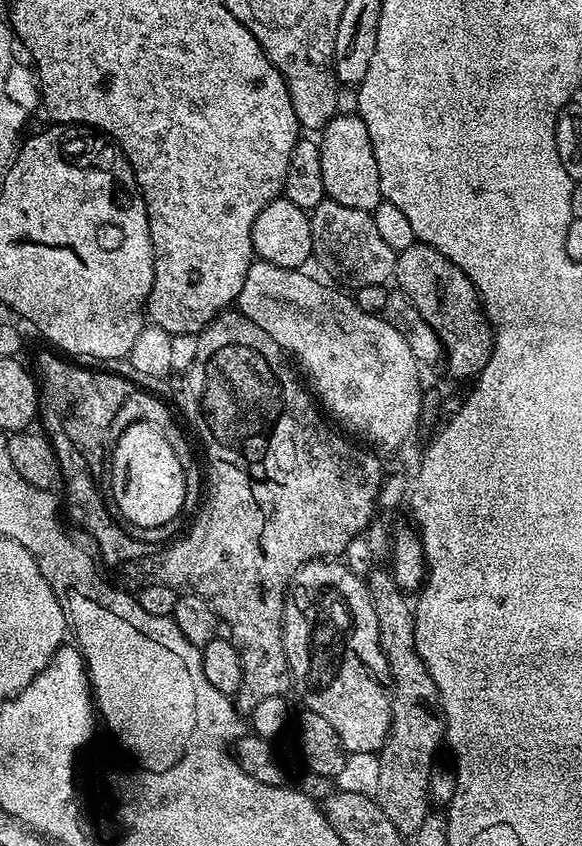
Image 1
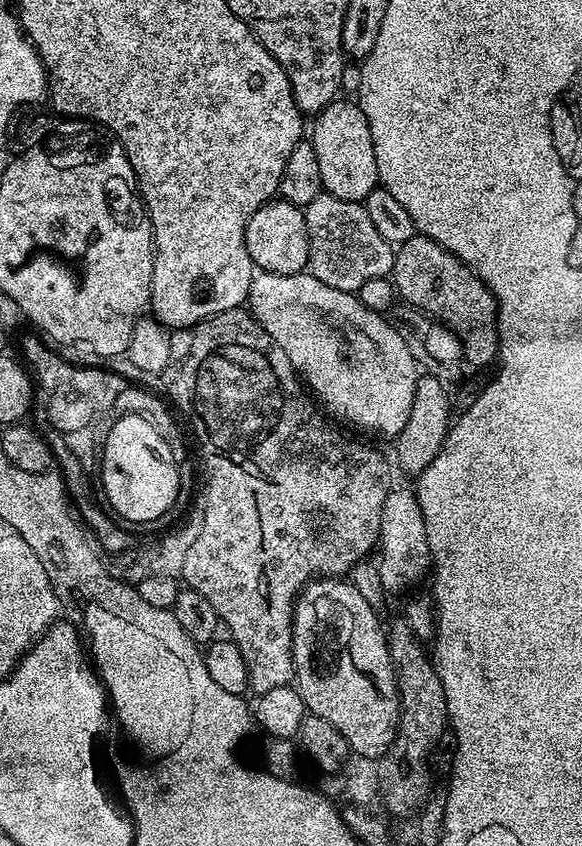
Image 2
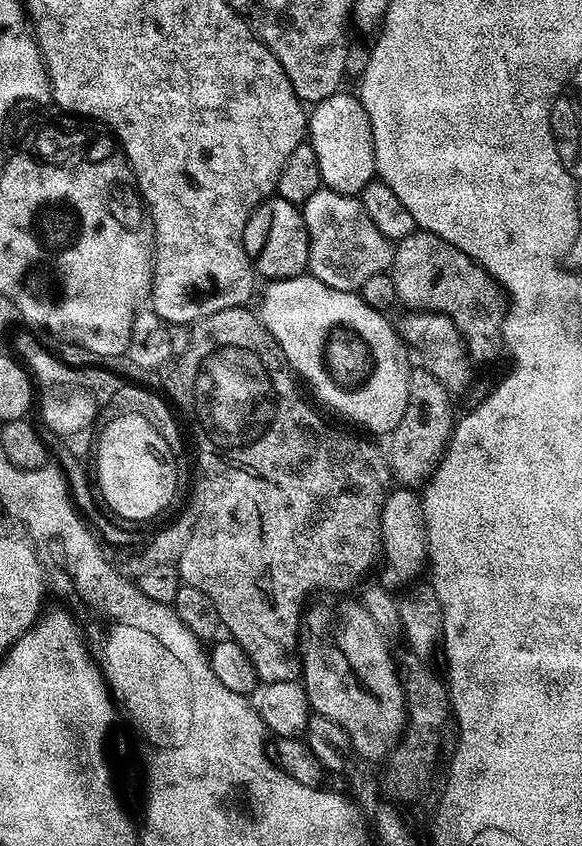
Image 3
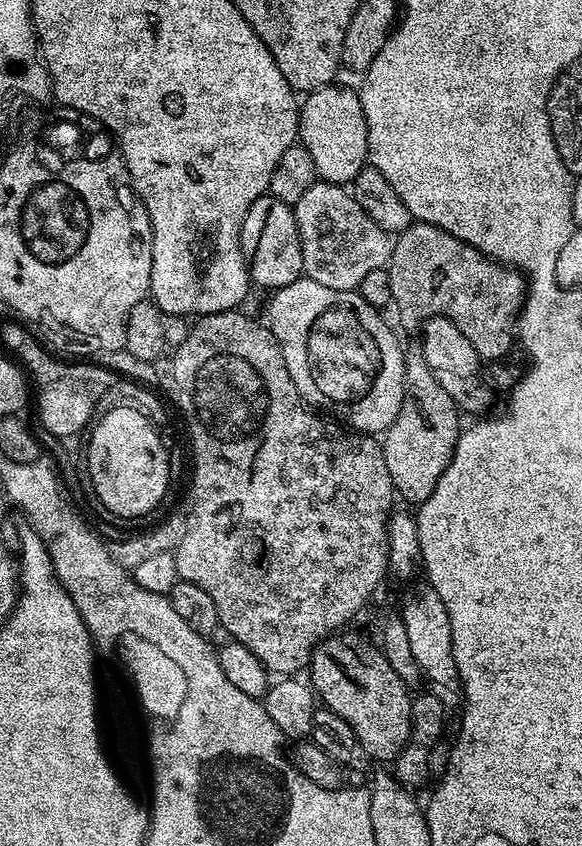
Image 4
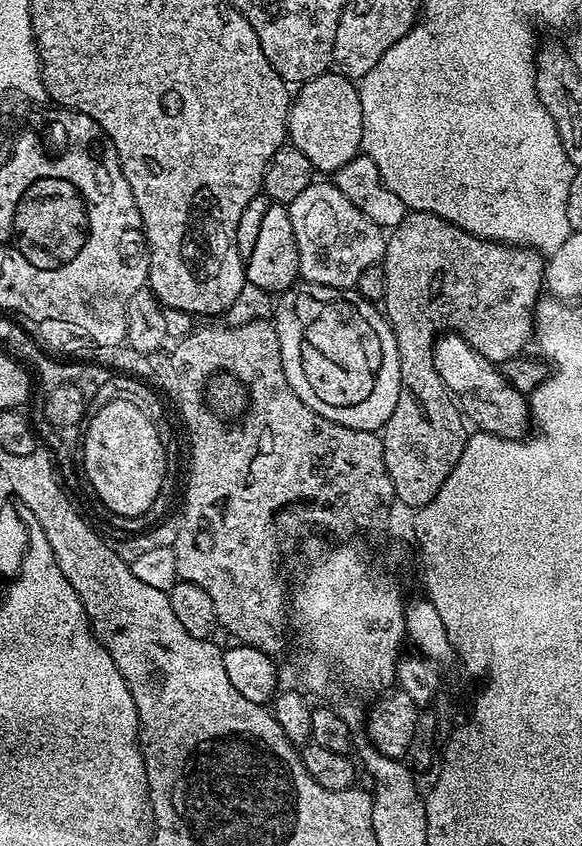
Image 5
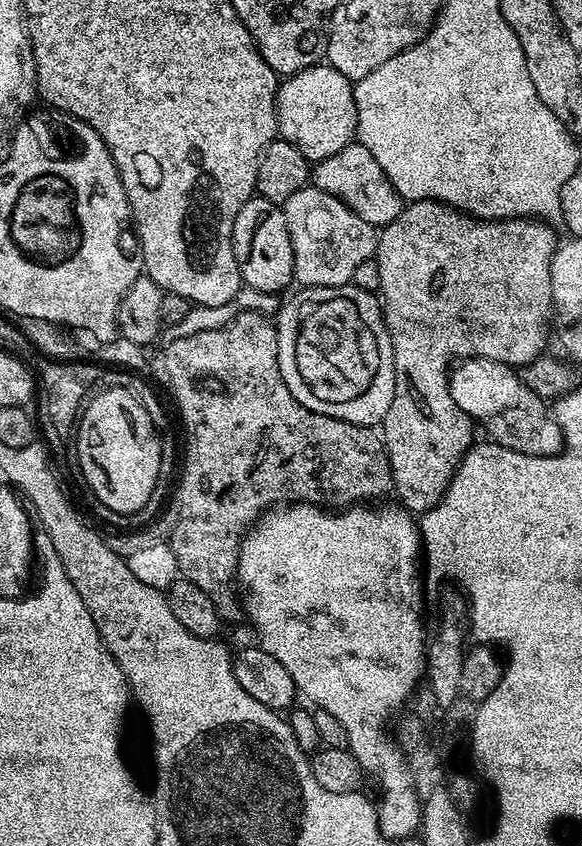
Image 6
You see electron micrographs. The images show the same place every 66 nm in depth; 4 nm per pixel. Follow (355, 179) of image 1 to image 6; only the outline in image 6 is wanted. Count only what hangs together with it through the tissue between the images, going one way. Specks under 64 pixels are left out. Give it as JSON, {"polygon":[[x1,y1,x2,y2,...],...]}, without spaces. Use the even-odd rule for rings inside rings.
{"polygon":[[324,62,281,79,276,90,276,127,279,139,290,142,310,162,337,156,356,140,353,81]]}

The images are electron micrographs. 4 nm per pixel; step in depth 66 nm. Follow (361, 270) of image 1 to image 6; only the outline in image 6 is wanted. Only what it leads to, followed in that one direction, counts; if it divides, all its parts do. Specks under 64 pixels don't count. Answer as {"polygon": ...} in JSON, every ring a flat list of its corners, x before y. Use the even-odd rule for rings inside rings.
{"polygon":[[306,186,281,205,294,252,293,279,301,287,335,288,352,281,359,264,375,257,379,235,375,225,359,218,338,198]]}

